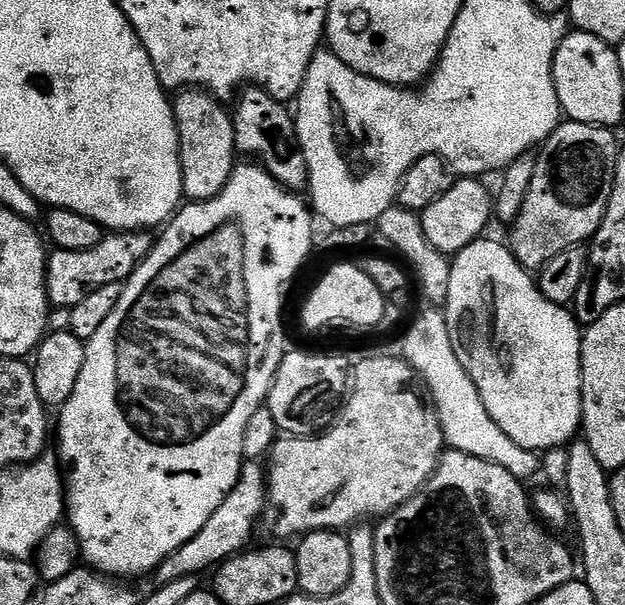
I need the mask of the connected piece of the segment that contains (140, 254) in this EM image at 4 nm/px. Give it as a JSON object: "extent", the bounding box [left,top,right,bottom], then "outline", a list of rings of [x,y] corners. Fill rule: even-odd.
{"extent":[45,231,155,310],"outline":[[[148,231],[114,232],[107,234],[91,250],[63,250],[62,248],[48,253],[49,269],[45,285],[49,303],[54,309],[68,310],[79,306],[87,294],[95,294],[99,286],[111,286],[128,281],[129,276],[149,257],[155,240]]]}

